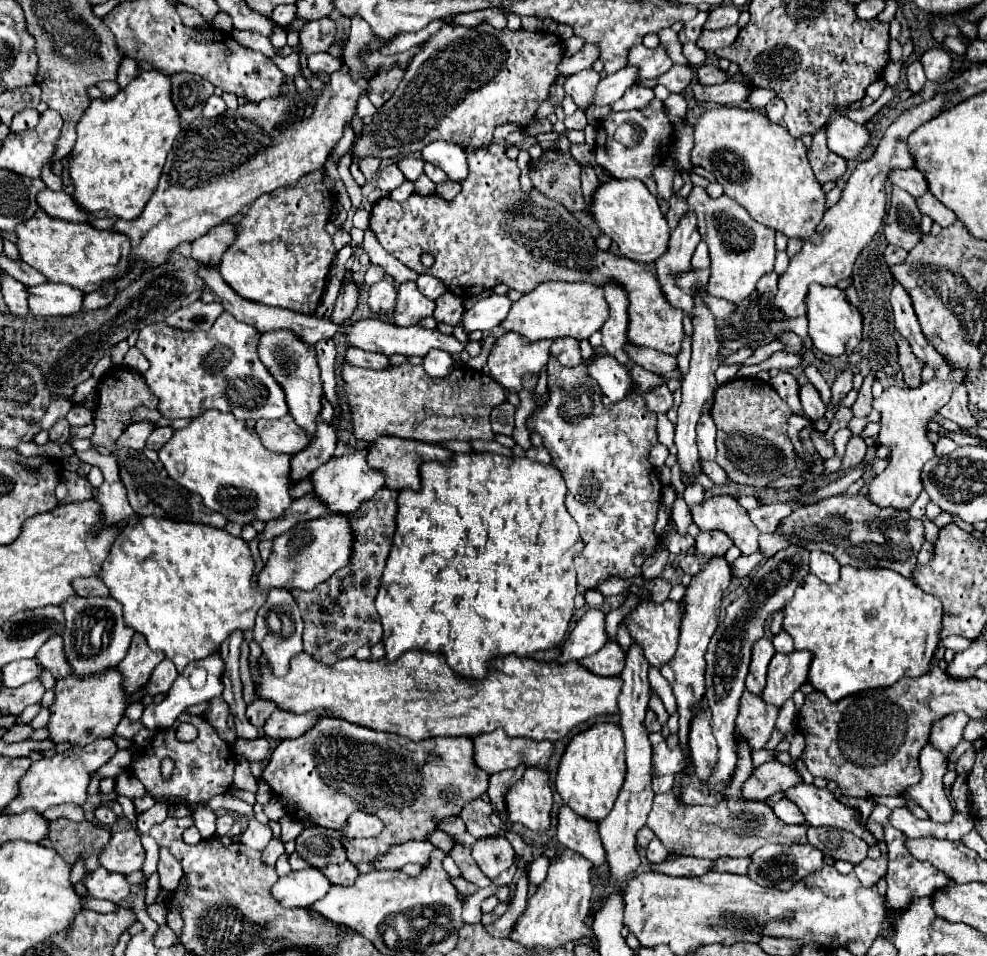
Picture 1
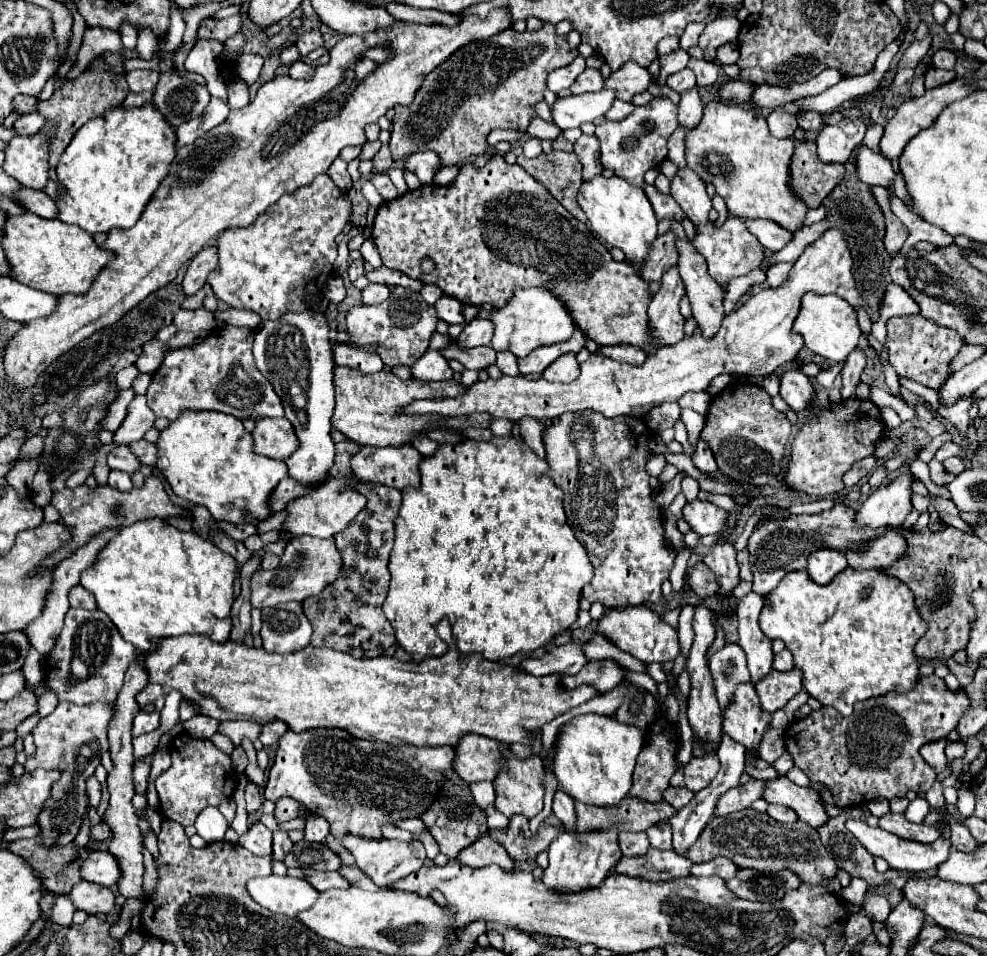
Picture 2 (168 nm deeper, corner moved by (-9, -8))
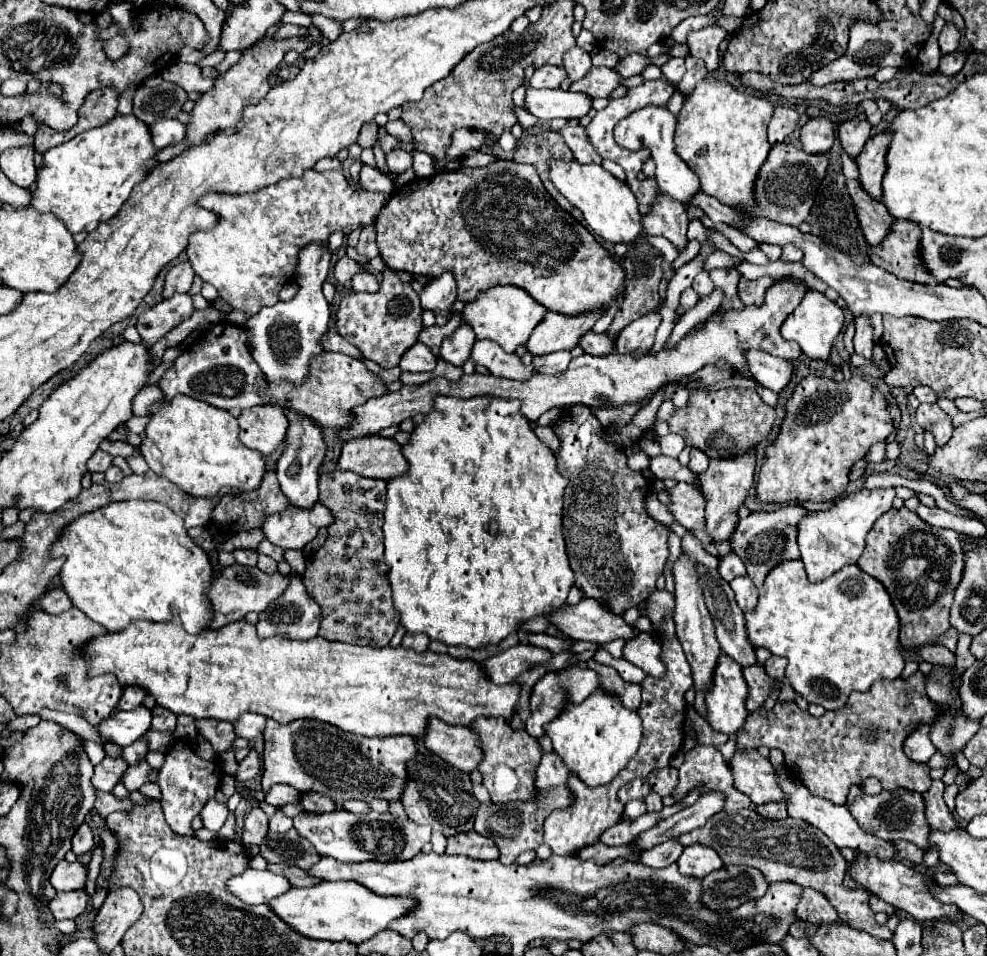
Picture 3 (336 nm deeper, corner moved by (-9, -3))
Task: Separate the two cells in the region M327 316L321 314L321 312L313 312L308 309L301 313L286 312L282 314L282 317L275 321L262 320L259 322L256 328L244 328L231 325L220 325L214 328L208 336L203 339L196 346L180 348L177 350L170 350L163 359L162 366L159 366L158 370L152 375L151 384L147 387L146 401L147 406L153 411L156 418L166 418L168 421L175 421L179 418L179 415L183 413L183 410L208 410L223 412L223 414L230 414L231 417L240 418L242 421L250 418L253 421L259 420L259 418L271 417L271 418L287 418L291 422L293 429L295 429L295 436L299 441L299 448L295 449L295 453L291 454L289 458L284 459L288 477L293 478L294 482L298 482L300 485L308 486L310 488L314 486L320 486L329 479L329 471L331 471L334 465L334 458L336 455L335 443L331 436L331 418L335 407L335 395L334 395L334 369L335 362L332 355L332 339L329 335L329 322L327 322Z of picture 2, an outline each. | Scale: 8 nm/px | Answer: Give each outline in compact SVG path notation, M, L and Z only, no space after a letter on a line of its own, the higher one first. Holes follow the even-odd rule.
M308 309L301 313L286 312L275 321L262 320L254 328L252 354L256 368L273 385L283 406L284 418L291 422L299 441L295 453L284 459L288 477L310 488L329 479L336 455L336 444L331 436L336 365L327 321L324 313Z
M220 325L196 346L170 350L147 387L147 406L156 418L175 421L183 410L208 410L230 414L242 421L250 418L284 417L284 410L273 385L256 368L252 348L252 328Z

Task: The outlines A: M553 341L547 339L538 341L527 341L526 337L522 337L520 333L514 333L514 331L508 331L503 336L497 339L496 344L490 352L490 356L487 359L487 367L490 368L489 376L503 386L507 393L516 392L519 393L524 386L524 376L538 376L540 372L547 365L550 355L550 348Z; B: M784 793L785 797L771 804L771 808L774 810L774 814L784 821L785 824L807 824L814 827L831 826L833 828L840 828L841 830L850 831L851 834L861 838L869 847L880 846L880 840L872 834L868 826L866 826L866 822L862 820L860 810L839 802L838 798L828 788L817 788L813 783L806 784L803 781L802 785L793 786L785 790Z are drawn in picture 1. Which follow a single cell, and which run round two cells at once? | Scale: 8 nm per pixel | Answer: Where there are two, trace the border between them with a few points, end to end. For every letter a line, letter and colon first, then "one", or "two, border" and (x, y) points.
A: one
B: two, border (784, 797), (787, 797), (799, 809), (807, 823)

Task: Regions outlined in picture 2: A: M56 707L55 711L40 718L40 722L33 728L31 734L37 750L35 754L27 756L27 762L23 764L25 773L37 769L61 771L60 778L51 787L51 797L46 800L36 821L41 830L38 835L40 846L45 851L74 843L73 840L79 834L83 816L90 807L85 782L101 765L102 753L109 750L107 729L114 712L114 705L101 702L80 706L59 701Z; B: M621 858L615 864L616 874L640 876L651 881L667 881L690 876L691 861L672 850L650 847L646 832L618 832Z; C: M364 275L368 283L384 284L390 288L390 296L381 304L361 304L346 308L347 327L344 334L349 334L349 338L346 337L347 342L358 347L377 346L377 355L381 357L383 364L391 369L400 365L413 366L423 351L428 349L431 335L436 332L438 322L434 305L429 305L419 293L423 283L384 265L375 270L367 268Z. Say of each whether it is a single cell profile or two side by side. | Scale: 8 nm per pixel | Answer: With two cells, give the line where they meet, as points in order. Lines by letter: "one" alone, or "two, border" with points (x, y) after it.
A: one
B: two, border (649, 846), (645, 853), (637, 856), (634, 854), (622, 855)
C: two, border (390, 289), (400, 285), (418, 292)

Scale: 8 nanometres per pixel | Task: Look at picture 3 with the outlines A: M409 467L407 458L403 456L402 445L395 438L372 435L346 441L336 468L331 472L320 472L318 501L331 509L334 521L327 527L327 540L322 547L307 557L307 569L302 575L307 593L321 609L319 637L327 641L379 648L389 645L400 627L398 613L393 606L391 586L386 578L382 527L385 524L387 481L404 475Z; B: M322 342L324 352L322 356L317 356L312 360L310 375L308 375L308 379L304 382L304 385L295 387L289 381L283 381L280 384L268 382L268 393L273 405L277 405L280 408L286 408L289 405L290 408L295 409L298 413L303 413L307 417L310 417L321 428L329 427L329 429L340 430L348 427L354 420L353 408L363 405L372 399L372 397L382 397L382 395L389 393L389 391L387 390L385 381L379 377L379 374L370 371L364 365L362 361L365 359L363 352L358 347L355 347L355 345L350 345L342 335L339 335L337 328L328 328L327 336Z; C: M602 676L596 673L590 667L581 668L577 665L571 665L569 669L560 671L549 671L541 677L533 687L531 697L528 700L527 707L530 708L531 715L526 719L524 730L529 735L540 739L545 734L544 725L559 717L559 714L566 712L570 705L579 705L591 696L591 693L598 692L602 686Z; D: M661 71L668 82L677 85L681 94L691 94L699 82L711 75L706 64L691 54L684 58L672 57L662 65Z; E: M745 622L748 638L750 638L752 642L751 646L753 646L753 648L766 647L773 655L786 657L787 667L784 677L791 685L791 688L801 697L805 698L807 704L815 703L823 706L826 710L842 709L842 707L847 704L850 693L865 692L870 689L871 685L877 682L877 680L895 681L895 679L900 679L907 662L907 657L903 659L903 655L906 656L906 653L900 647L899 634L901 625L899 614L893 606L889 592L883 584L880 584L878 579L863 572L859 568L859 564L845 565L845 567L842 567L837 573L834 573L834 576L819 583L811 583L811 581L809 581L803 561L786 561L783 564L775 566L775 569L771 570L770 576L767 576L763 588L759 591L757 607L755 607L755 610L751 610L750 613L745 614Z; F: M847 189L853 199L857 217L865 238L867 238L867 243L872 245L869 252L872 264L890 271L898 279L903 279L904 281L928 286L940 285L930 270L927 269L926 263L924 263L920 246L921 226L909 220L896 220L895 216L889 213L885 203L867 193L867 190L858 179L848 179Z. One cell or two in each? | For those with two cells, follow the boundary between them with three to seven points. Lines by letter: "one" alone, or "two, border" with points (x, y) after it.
A: two, border (336, 468), (356, 472), (371, 478), (378, 478), (386, 482)
B: two, border (324, 351), (342, 352), (361, 360)
C: one
D: two, border (684, 58), (684, 73), (675, 83)
E: one
F: two, border (895, 219), (891, 225), (890, 232), (879, 244), (872, 246)

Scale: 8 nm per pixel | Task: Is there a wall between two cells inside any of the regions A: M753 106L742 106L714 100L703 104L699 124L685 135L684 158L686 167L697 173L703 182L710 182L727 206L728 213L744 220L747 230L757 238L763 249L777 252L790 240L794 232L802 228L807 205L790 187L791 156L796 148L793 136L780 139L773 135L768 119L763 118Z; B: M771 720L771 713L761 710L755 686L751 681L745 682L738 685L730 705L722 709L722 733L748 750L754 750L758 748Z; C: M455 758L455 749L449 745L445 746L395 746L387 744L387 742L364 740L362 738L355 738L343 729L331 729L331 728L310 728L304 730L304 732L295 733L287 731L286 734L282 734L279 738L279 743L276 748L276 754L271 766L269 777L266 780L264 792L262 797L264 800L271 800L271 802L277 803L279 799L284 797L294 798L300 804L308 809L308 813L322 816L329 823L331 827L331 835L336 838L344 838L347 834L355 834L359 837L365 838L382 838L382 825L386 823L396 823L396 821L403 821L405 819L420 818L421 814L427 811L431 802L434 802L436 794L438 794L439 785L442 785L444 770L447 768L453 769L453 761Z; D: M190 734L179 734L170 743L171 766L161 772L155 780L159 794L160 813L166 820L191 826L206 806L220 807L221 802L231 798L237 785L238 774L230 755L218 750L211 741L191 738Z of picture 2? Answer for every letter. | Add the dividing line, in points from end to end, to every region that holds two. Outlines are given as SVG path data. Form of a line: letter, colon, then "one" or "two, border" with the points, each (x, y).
A: two, border (744, 220), (748, 218), (770, 219), (793, 233)
B: one
C: one
D: one

